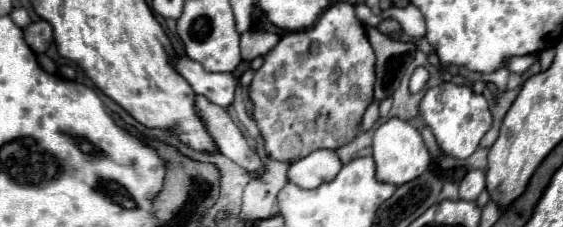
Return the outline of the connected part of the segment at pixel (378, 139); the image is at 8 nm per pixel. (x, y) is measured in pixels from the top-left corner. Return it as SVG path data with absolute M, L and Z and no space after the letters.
M389 118L373 134L373 160L377 164L377 178L381 182L401 186L405 182L419 178L429 168L431 154L417 128L413 128L409 122L401 118Z

